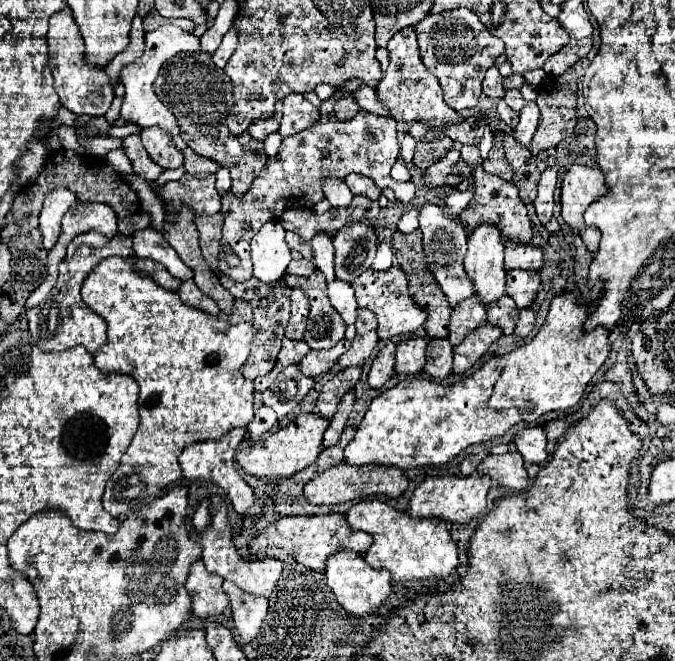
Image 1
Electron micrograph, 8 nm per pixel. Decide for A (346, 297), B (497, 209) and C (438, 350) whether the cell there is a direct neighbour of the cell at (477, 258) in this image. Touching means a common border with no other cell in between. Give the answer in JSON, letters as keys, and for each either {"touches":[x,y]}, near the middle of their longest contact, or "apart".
{"A":"apart","B":{"touches":[492,225]},"C":"apart"}

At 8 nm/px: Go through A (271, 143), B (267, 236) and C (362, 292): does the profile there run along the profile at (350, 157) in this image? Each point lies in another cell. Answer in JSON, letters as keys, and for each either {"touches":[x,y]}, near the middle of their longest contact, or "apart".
{"A":{"touches":[278,149]},"B":{"touches":[256,232]},"C":"apart"}

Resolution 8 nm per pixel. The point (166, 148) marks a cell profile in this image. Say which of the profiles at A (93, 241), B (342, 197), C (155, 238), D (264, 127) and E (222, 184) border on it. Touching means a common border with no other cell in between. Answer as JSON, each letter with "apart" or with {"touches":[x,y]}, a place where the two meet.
{"A":"apart","B":"apart","C":"apart","D":"apart","E":"apart"}

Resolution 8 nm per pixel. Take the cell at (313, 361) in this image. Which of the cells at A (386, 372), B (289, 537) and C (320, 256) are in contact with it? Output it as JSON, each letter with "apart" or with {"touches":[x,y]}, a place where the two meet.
{"A":"apart","B":"apart","C":"apart"}

